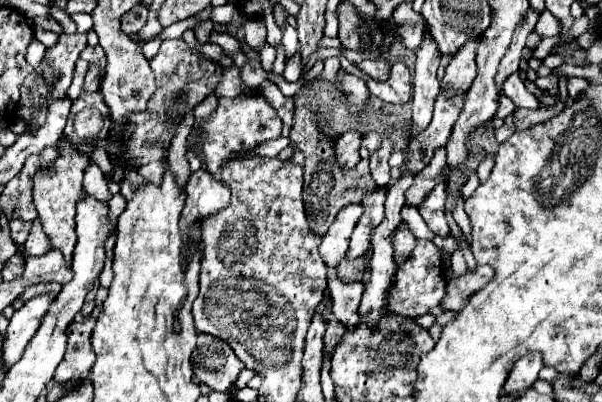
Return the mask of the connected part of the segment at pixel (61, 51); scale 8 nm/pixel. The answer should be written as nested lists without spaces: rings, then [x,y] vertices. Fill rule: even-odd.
[[[74,33],[74,35],[60,35],[58,43],[50,49],[46,49],[44,59],[40,61],[40,65],[26,77],[26,81],[22,83],[22,95],[18,101],[18,109],[16,109],[16,119],[22,119],[28,125],[28,131],[34,133],[34,129],[38,129],[38,125],[44,125],[46,115],[48,115],[48,107],[50,101],[56,101],[58,97],[66,95],[66,89],[72,83],[72,75],[74,75],[74,63],[80,57],[82,49],[86,47],[86,33]]]

